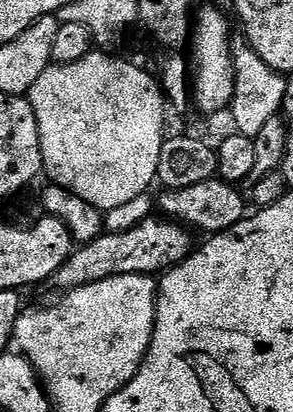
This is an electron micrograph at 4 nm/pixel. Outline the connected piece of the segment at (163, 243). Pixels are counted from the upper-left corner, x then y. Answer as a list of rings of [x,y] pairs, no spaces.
[[[164,216],[156,217],[145,218],[142,222],[127,227],[126,230],[115,231],[114,234],[102,232],[98,238],[80,243],[70,253],[69,259],[53,274],[52,285],[57,285],[58,291],[68,292],[75,287],[107,280],[111,276],[128,274],[153,276],[188,258],[195,246],[194,235],[180,222],[174,222]]]

